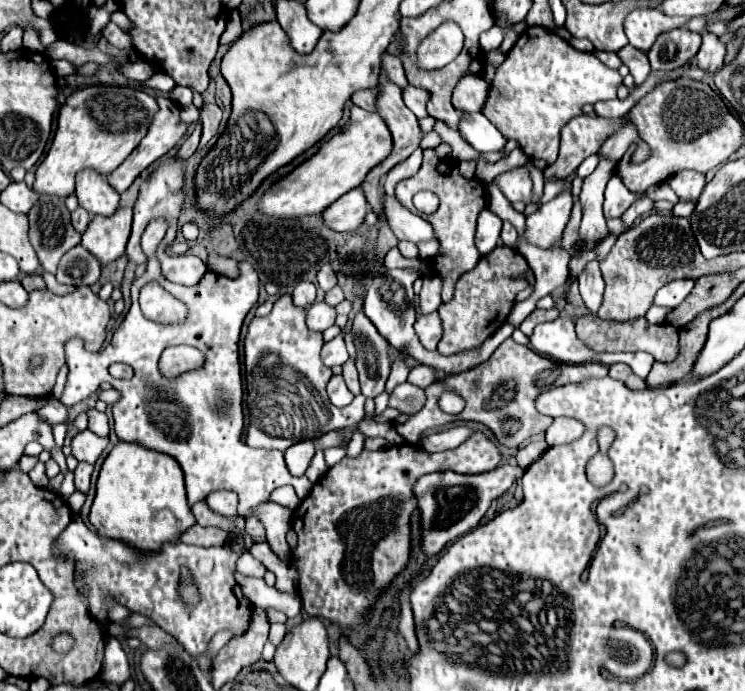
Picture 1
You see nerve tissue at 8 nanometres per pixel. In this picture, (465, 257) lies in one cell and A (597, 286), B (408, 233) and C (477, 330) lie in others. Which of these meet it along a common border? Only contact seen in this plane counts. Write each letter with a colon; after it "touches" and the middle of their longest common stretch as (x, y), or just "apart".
A: apart
B: touches (405, 207)
C: touches (459, 277)

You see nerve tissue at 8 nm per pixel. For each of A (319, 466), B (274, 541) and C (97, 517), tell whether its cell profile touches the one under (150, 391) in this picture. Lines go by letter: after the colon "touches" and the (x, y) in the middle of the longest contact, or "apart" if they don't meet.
A: touches (308, 479)
B: touches (260, 520)
C: touches (172, 457)

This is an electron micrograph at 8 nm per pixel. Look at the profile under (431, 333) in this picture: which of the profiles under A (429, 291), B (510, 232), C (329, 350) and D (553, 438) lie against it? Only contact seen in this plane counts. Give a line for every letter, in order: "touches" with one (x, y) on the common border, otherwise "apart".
A: touches (428, 313)
B: apart
C: apart
D: apart

